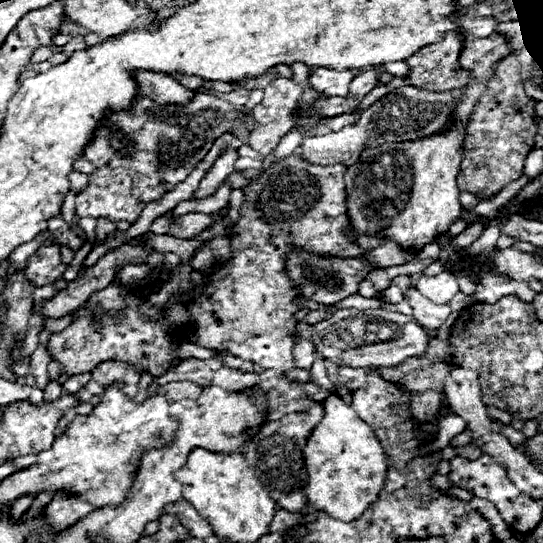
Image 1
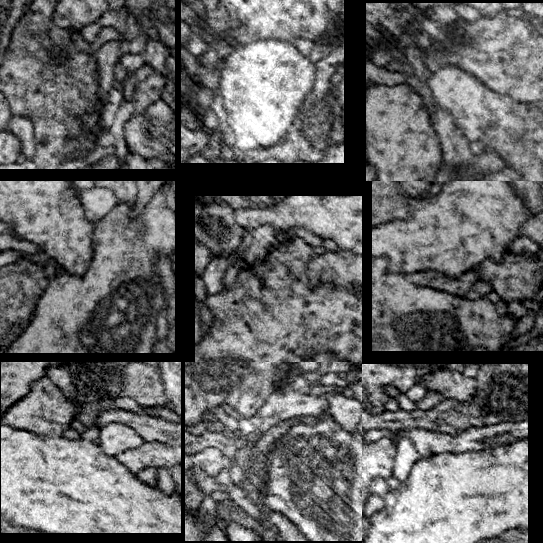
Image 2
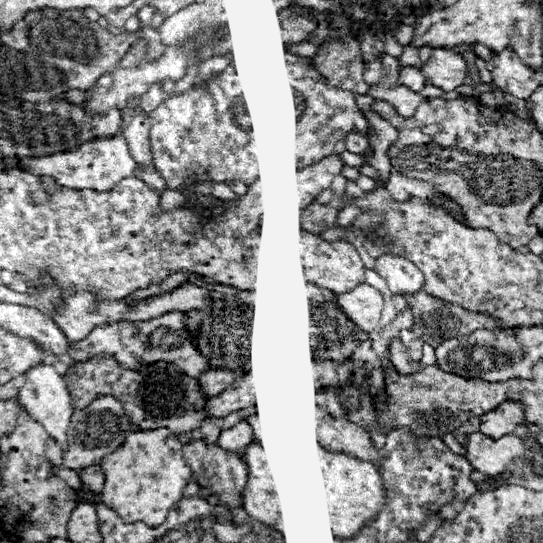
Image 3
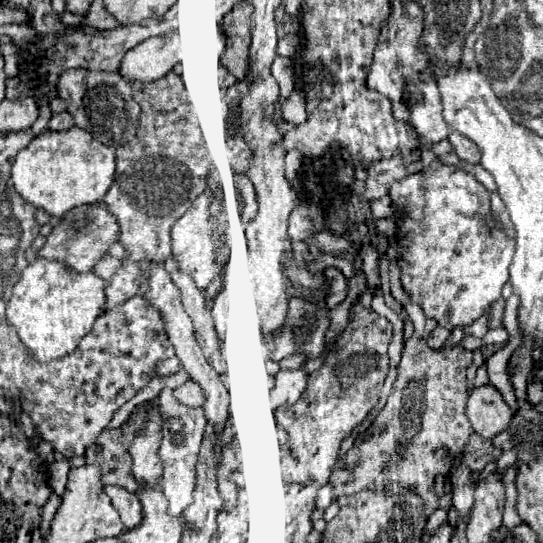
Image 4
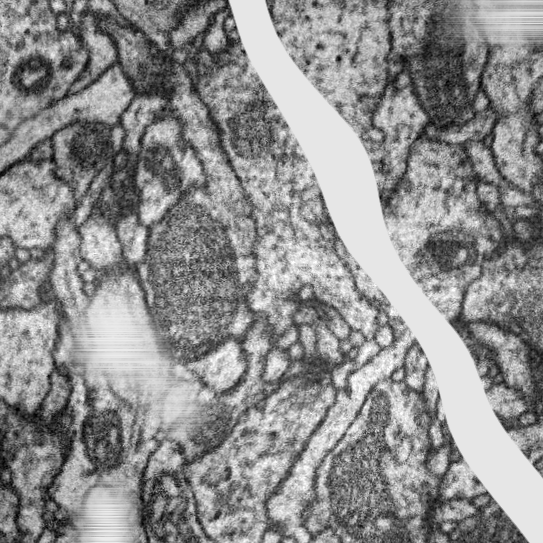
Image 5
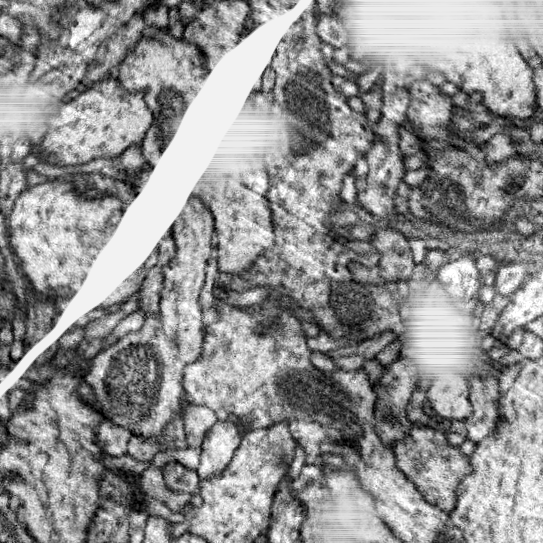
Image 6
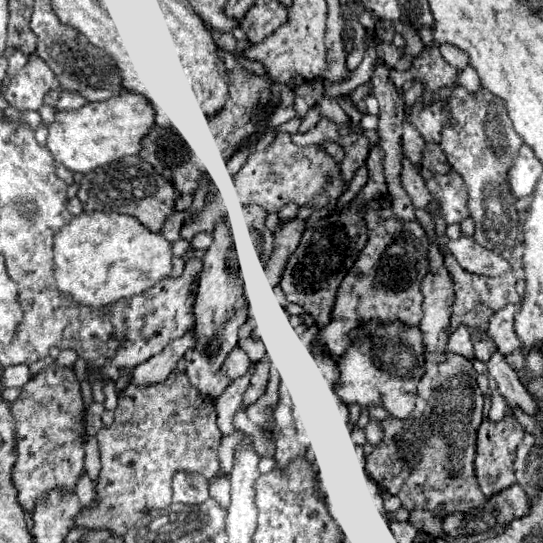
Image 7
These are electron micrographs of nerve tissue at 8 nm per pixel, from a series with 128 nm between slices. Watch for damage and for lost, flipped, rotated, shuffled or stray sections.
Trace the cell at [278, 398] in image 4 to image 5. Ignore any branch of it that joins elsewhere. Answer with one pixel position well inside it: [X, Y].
[278, 361]

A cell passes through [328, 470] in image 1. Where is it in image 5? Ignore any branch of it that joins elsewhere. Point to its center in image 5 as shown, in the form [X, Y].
[13, 356]

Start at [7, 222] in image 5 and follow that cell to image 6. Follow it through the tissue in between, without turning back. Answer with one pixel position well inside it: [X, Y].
[98, 122]

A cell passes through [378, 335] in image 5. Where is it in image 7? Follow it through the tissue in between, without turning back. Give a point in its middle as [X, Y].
[478, 261]

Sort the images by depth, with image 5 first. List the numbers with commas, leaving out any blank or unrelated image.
5, 3, 4, 7, 1, 2, 6

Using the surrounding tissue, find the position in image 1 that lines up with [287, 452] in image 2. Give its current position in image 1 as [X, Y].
[179, 154]

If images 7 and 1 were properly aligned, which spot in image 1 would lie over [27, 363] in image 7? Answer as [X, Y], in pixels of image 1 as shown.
[475, 505]

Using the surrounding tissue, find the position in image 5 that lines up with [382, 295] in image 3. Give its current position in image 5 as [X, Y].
[237, 362]

